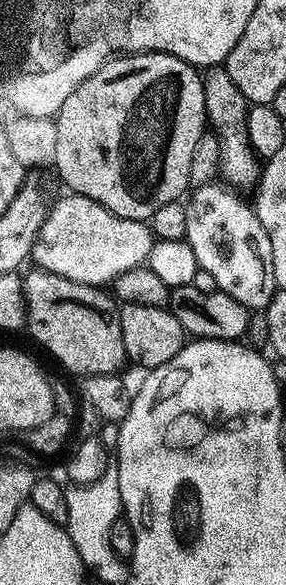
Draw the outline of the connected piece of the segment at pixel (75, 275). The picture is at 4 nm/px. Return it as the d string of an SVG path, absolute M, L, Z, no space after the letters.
M66 193L63 199L55 198L44 225L40 225L32 259L41 270L68 277L68 281L89 287L110 285L128 269L143 266L150 256L150 246L156 239L146 227L141 219L116 217L88 197Z

